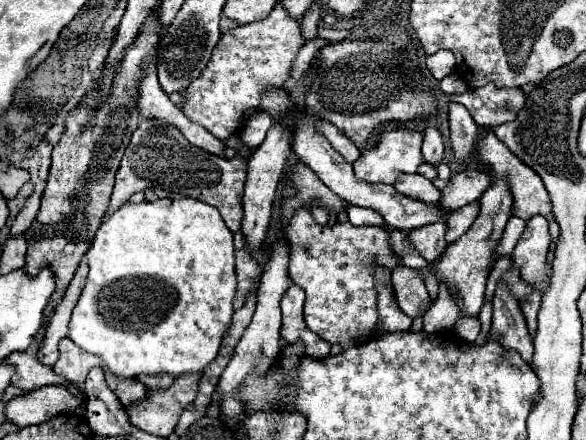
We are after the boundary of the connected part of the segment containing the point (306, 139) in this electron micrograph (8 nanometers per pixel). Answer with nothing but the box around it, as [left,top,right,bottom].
[293,115,447,231]

